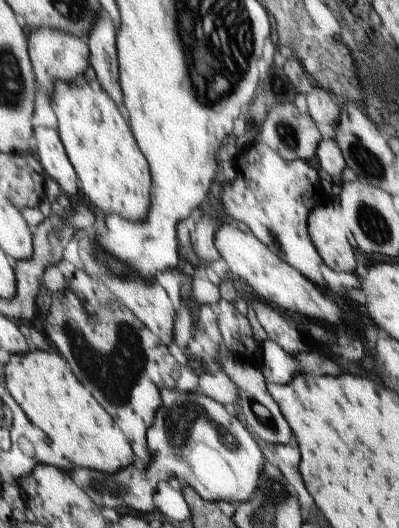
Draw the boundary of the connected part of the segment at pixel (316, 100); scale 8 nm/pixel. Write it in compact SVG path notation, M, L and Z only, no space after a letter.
M313 85L314 88L306 93L307 107L309 115L313 121L319 125L319 129L331 133L331 129L335 129L337 125L340 108L332 99L331 93L324 90L322 87Z

